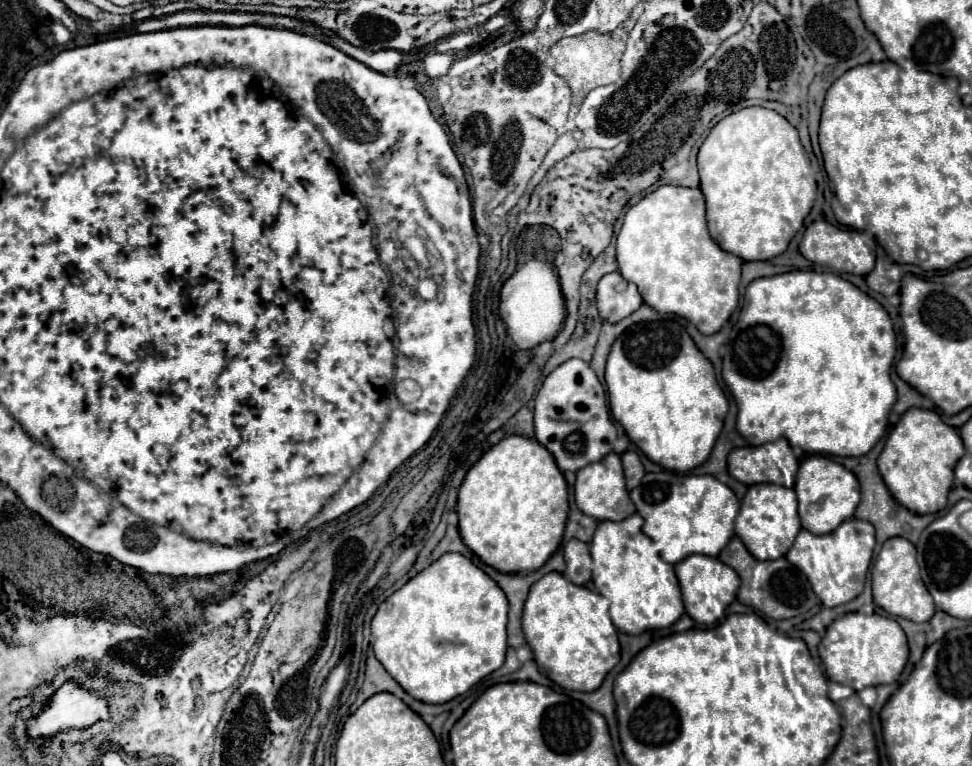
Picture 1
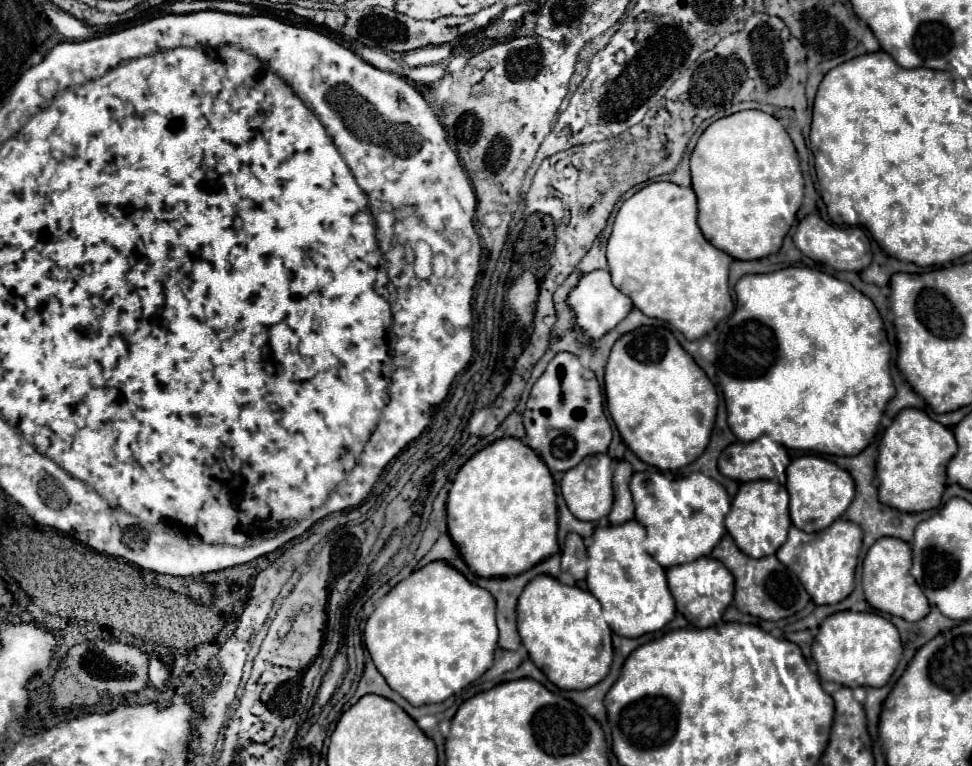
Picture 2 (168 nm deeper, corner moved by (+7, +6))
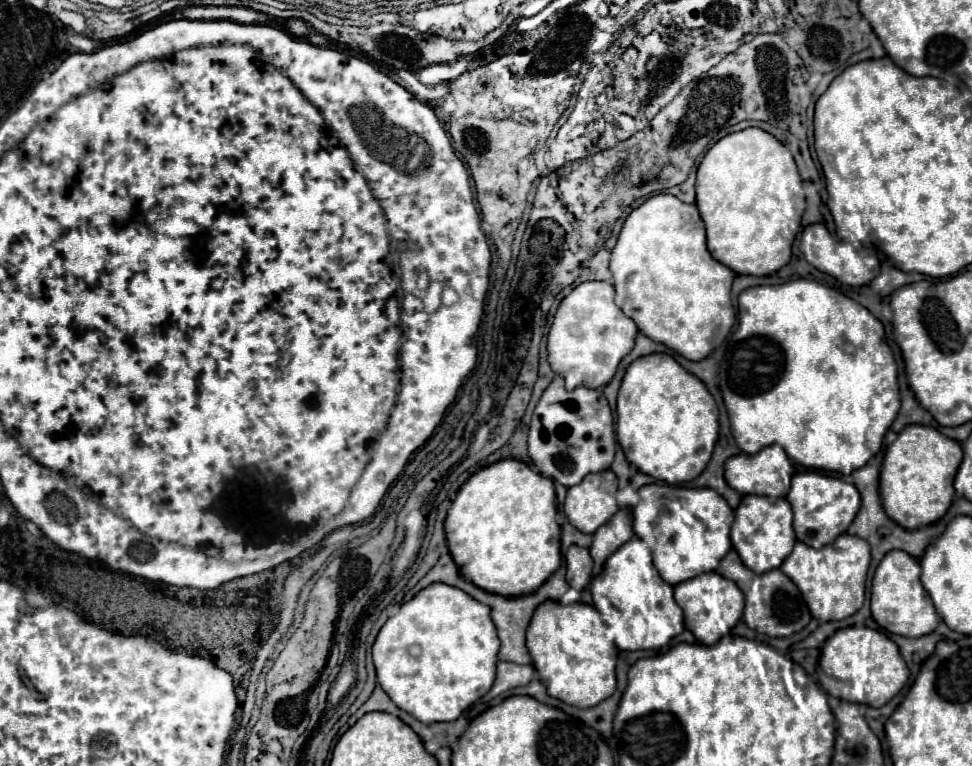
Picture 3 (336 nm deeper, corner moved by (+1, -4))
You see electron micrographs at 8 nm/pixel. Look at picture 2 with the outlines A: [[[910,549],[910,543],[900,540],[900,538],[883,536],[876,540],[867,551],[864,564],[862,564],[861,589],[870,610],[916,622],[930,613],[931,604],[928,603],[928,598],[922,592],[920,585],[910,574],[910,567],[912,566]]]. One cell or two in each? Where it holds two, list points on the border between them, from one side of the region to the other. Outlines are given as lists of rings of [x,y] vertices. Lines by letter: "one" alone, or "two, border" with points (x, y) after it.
A: one

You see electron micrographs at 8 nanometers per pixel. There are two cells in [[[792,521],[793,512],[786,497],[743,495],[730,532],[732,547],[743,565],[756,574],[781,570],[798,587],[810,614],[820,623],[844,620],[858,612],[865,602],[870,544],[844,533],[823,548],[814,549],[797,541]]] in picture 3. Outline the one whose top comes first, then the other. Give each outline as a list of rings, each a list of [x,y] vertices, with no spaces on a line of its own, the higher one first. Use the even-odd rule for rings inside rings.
[[[743,495],[735,511],[730,538],[733,549],[746,568],[756,574],[765,574],[779,569],[786,557],[794,549],[797,539],[792,527],[793,512],[786,497]]]
[[[849,533],[841,534],[834,542],[814,549],[800,541],[779,567],[787,578],[798,587],[809,612],[820,623],[839,621],[858,612],[865,602],[866,574],[868,574],[870,544]]]

